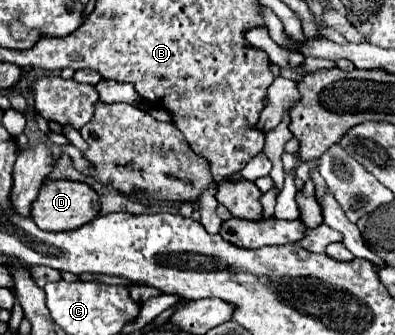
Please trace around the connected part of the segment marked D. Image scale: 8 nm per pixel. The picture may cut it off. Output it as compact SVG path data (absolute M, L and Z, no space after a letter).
M47 180L41 190L37 200L31 206L31 218L33 222L47 232L63 232L63 230L75 230L87 222L91 222L99 214L99 196L97 192L83 184L83 182L73 182L73 180Z

